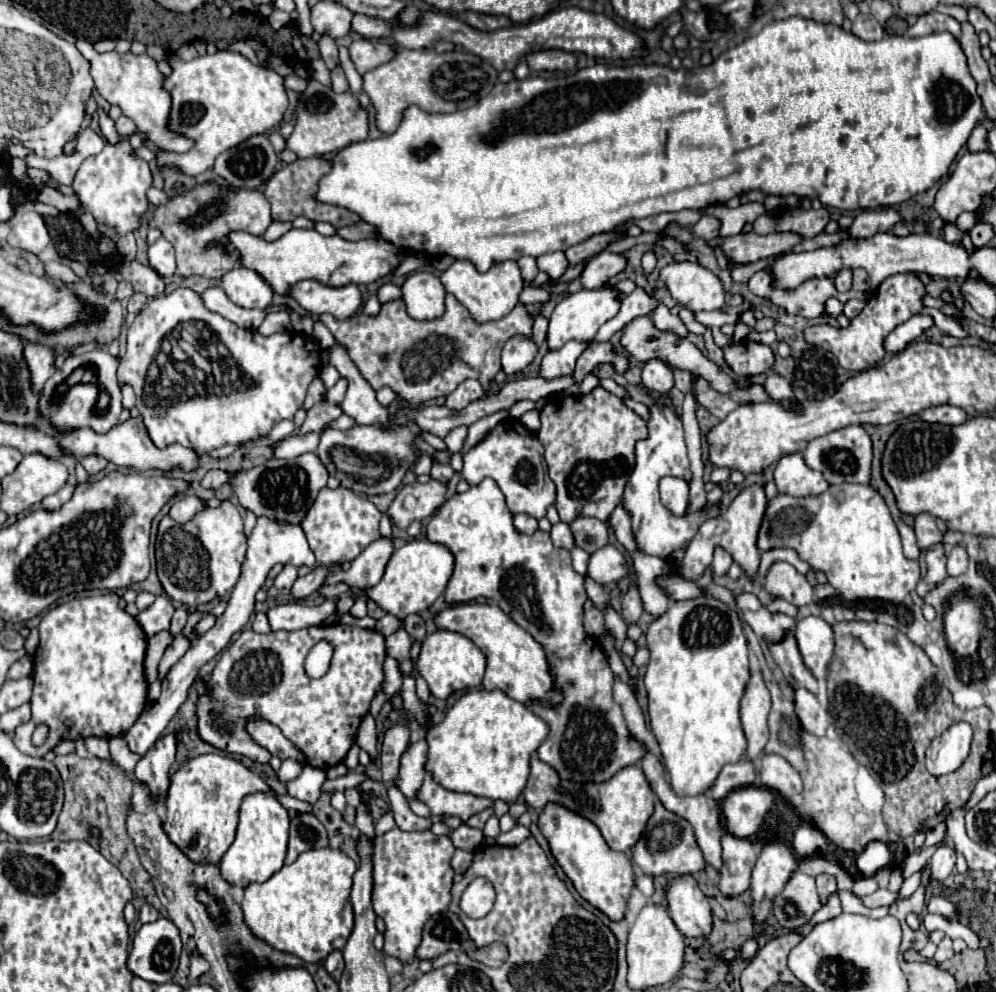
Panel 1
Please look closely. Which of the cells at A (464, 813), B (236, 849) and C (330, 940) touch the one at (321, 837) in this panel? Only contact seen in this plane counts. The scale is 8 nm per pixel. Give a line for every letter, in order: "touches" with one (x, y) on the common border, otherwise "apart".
A: apart
B: touches (288, 839)
C: touches (305, 851)

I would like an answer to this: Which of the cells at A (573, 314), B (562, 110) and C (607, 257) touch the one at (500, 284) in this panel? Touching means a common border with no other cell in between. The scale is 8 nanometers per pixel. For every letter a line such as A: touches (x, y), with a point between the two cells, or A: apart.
A: apart
B: touches (490, 265)
C: apart

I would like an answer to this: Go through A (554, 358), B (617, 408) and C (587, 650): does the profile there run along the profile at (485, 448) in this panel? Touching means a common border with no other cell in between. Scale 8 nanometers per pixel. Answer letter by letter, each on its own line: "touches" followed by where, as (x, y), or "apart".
A: apart
B: touches (546, 467)
C: touches (499, 489)

